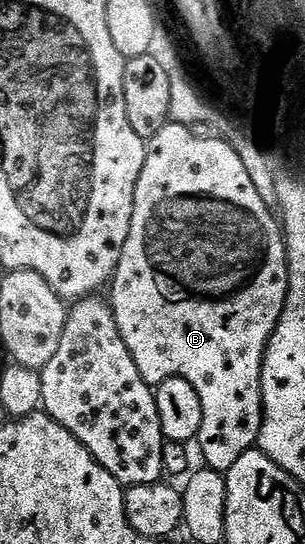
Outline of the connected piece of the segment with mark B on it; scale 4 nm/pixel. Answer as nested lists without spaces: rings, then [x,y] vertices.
[[[175,121],[159,128],[159,132],[155,132],[155,136],[148,139],[143,172],[139,172],[139,184],[135,184],[131,232],[127,236],[127,244],[123,248],[117,271],[113,273],[112,286],[111,305],[115,324],[119,324],[123,344],[127,344],[135,360],[135,368],[139,368],[143,380],[154,388],[169,378],[182,378],[187,380],[187,384],[191,384],[191,388],[195,388],[195,392],[199,392],[199,404],[203,404],[203,424],[197,433],[195,446],[201,449],[201,454],[205,457],[204,465],[208,469],[228,472],[231,464],[235,464],[235,460],[239,460],[243,452],[256,447],[263,424],[261,377],[265,349],[279,324],[279,316],[283,316],[289,291],[289,261],[285,255],[285,235],[274,211],[263,200],[263,196],[259,196],[259,188],[255,188],[251,176],[247,176],[247,168],[243,168],[243,160],[239,160],[239,152],[235,152],[232,141],[221,136],[215,139],[194,137],[187,126],[181,126]]]

